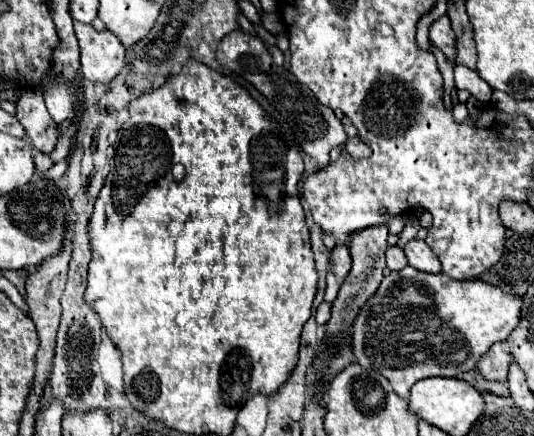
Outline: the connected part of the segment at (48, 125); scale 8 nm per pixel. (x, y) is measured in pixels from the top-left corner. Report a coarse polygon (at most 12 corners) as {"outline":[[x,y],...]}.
{"outline":[[40,90],[24,92],[16,118],[26,138],[50,154],[60,130]]}

